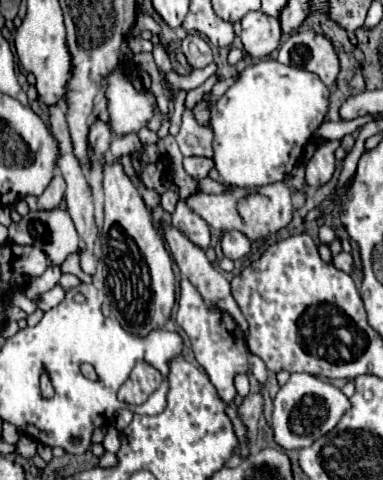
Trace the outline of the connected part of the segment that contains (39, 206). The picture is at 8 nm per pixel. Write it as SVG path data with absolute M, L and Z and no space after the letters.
M56 174L42 196L28 196L26 202L28 202L30 210L54 210L64 200L64 188L66 188L64 178L60 174Z

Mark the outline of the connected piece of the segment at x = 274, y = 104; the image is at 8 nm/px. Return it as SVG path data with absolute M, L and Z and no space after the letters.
M260 60L242 70L210 114L214 130L214 164L230 186L260 188L284 180L296 166L314 130L330 108L330 90L304 68L288 68L278 60Z

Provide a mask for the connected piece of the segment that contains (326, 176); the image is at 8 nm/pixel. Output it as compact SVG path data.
M327 141L320 144L314 152L314 156L306 164L306 184L310 192L318 190L322 184L326 184L334 174L334 150L340 146L338 141Z

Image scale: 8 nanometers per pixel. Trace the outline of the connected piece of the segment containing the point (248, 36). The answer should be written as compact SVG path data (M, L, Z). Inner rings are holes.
M248 12L242 20L242 44L244 52L252 58L266 58L280 44L280 22L276 18L266 16L264 12Z

